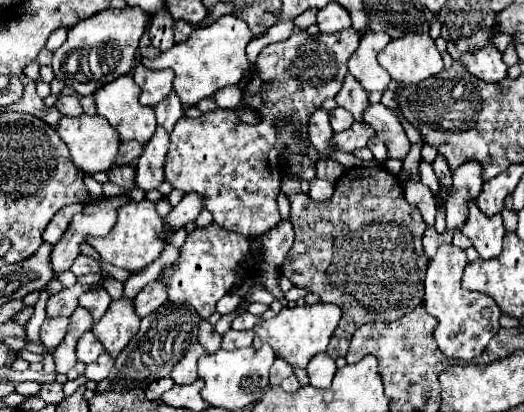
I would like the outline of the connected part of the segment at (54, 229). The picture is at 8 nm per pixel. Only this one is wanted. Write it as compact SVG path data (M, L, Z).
M77 203L77 205L69 205L69 207L63 207L63 209L51 219L51 223L47 225L47 229L43 231L43 241L55 245L55 243L61 239L61 235L65 233L65 229L69 227L73 215L79 213L81 209L83 209L81 203Z

